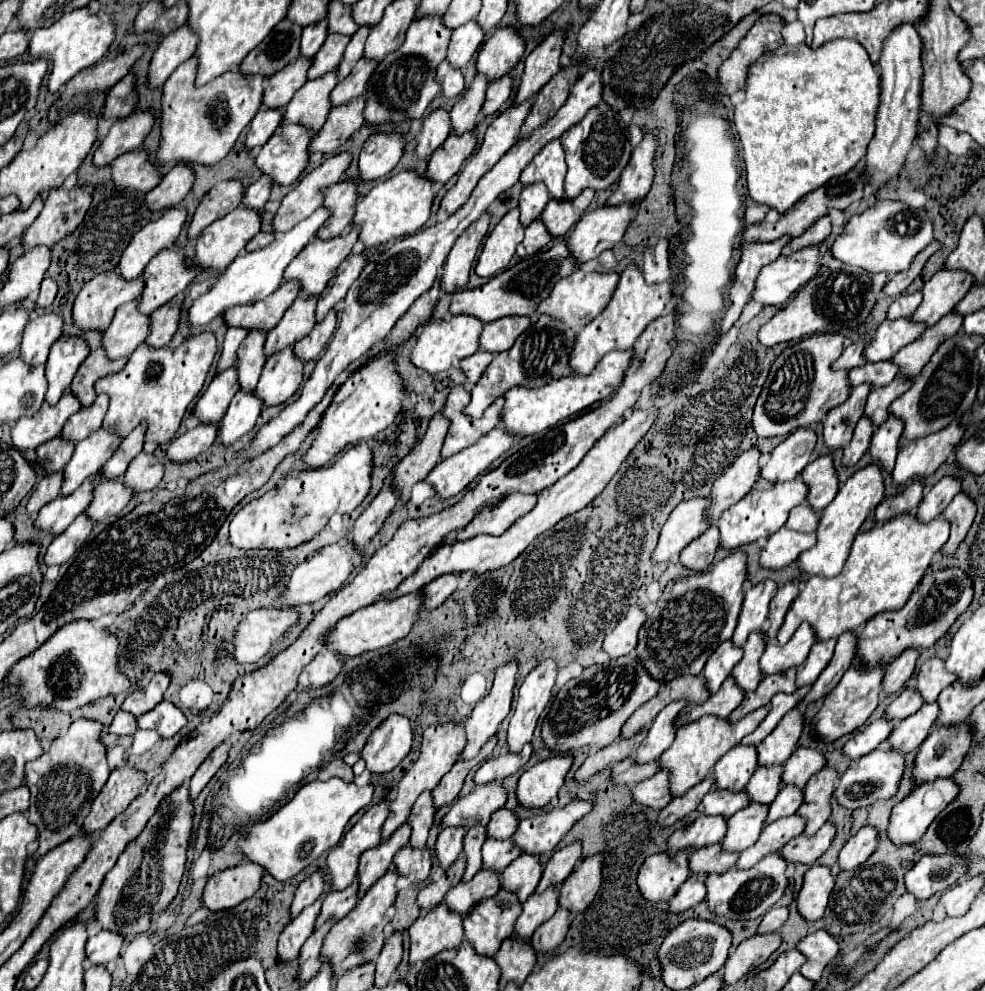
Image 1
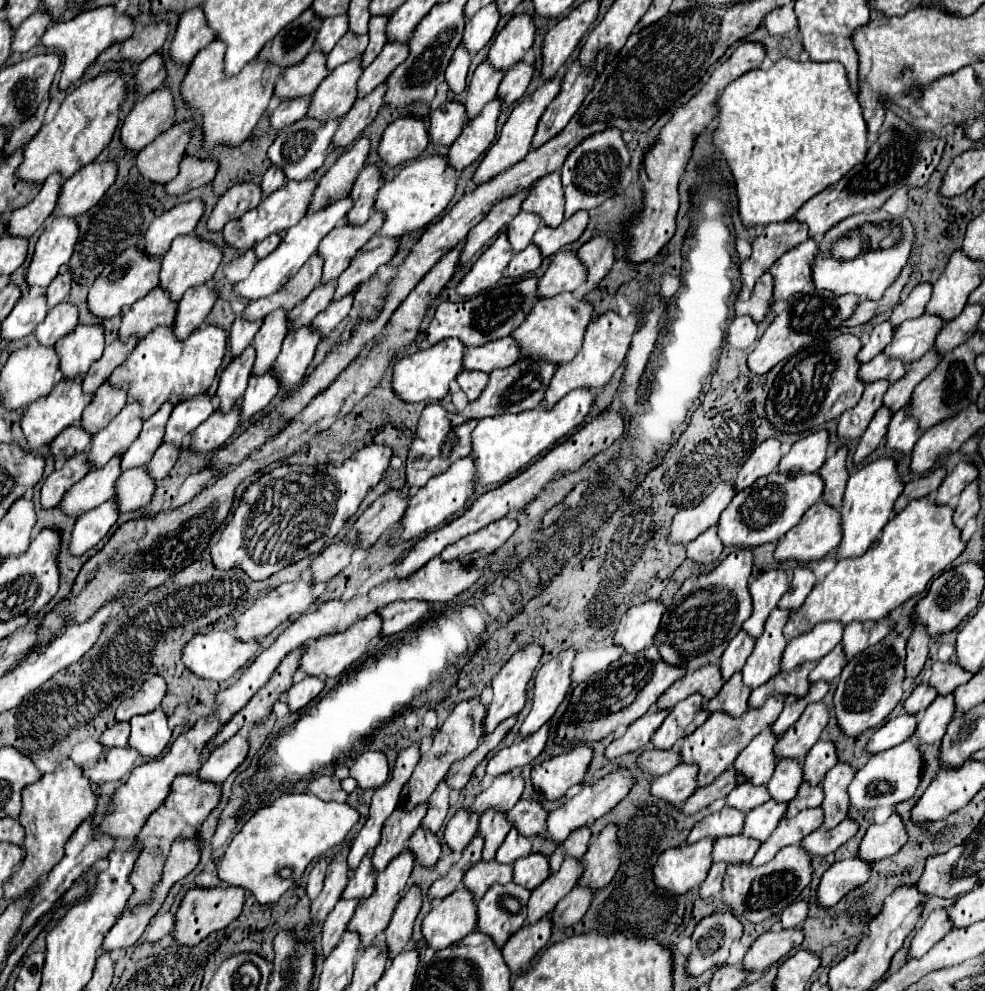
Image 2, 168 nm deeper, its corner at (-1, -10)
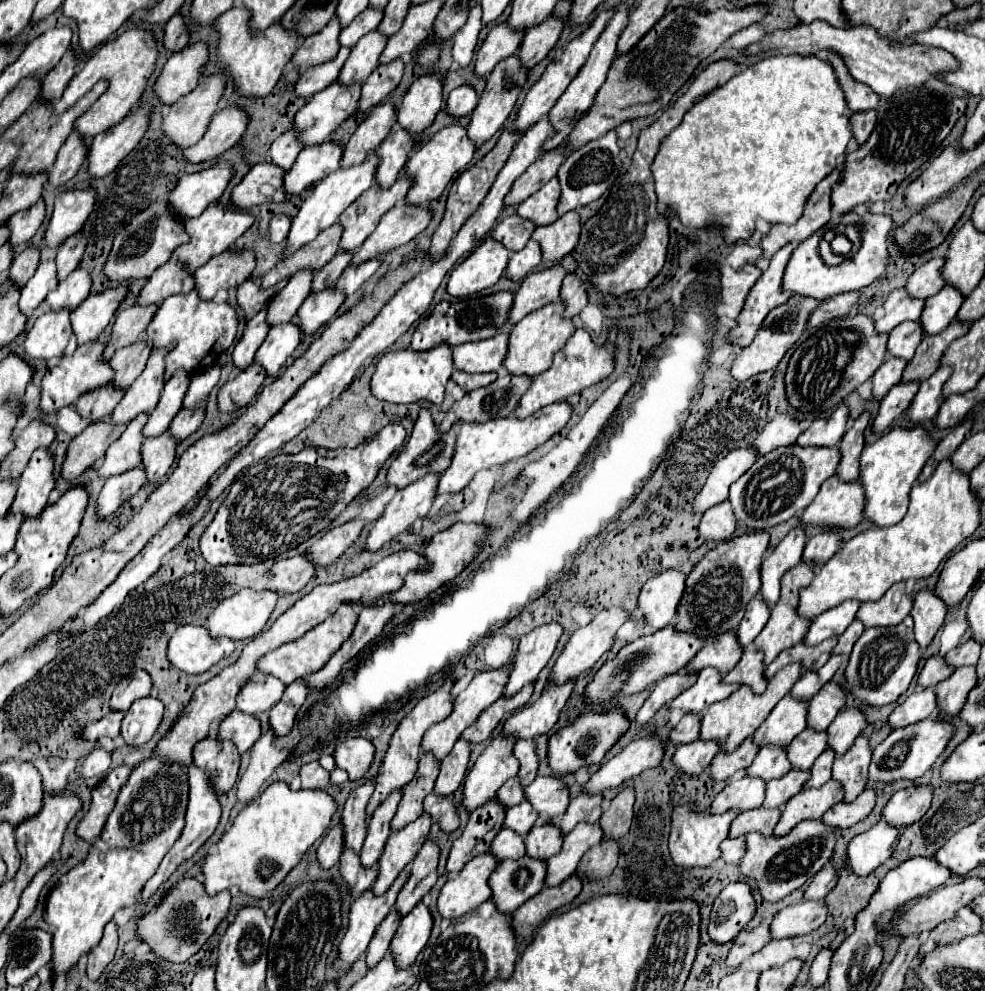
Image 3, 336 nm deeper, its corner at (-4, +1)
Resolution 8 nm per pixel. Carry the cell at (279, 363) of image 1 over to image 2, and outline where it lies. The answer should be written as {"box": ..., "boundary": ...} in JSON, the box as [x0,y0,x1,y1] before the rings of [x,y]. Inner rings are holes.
{"box":[273,326,321,388],"boundary":[[[313,326],[297,328],[285,336],[281,354],[273,364],[283,384],[293,388],[303,380],[319,342],[321,334]]]}

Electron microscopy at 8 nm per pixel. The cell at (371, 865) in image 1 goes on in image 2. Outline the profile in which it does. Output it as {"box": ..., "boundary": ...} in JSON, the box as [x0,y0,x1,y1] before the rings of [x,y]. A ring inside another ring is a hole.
{"box":[373,802,427,872],"boundary":[[[427,802],[417,804],[411,810],[397,808],[387,820],[381,830],[381,842],[373,850],[373,868],[375,872],[381,872],[397,854],[405,850],[405,842],[415,832],[415,828],[421,824],[427,812]]]}

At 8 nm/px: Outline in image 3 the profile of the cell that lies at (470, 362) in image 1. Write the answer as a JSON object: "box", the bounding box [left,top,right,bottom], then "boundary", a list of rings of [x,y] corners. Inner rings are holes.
{"box":[452,369,498,391],"boundary":[[[458,369],[452,373],[452,379],[466,391],[474,391],[474,389],[480,389],[480,387],[486,387],[490,385],[498,375],[492,371],[492,373],[460,373]]]}

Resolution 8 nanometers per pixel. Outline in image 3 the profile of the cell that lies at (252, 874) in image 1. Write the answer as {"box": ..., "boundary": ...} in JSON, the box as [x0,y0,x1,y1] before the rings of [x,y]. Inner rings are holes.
{"box":[138,877,232,963],"boundary":[[[186,877],[166,893],[162,903],[154,911],[146,913],[138,921],[138,935],[154,949],[154,953],[160,959],[182,963],[190,959],[208,941],[218,923],[228,915],[230,901],[232,901],[230,891],[210,897],[208,893],[204,893],[202,881]]]}

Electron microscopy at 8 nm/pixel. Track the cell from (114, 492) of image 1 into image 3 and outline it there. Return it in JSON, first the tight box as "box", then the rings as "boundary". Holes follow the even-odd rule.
{"box":[142,433,176,483],"boundary":[[[162,433],[160,437],[154,439],[144,439],[142,443],[142,465],[146,471],[146,479],[150,483],[162,479],[172,461],[174,461],[174,451],[176,451],[176,441],[172,441],[172,437],[166,433]]]}

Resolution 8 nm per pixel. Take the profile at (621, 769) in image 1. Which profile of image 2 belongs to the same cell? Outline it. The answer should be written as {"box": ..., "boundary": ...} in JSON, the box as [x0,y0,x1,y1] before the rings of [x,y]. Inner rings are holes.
{"box":[639,748,681,776],"boundary":[[[651,748],[651,750],[645,750],[641,756],[639,756],[639,766],[655,776],[661,776],[661,774],[667,774],[671,772],[677,764],[681,762],[681,756],[679,756],[679,750],[677,748],[669,748],[669,750],[657,750],[657,748]]]}

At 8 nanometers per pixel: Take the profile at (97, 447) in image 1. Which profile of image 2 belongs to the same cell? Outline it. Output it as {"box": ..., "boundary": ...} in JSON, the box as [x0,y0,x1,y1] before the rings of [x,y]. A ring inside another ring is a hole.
{"box":[87,402,141,468],"boundary":[[[129,402],[105,428],[93,436],[91,450],[87,454],[91,468],[101,468],[101,464],[107,464],[117,452],[125,452],[139,436],[141,426],[141,406],[137,402]]]}

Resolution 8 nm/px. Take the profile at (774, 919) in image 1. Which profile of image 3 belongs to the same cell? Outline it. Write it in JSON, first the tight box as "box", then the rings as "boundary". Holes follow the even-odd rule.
{"box":[804,867,836,901],"boundary":[[[832,867],[822,869],[820,873],[816,873],[812,883],[806,887],[804,899],[806,901],[822,901],[832,891],[834,885],[836,885],[836,873],[834,873],[834,869]]]}

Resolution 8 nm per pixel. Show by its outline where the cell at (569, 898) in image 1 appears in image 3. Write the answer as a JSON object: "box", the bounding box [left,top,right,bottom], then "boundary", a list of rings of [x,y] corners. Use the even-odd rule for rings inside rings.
{"box":[598,789,634,841],"boundary":[[[622,789],[610,803],[610,809],[602,813],[598,825],[608,841],[622,841],[628,835],[632,823],[632,805],[634,805],[634,791]]]}

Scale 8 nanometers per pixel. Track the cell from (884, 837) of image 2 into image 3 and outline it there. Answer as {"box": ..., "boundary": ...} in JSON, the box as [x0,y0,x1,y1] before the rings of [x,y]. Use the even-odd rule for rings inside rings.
{"box":[882,785,932,829],"boundary":[[[918,785],[914,795],[906,795],[900,789],[890,797],[888,805],[884,807],[882,819],[888,821],[892,827],[902,829],[902,827],[908,827],[908,825],[920,821],[920,817],[928,811],[930,803],[932,803],[930,785]]]}

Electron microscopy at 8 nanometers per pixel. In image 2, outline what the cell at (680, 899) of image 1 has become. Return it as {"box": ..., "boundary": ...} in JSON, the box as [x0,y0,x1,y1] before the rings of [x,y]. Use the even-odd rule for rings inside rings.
{"box":[701,862,727,898],"boundary":[[[715,862],[707,874],[707,878],[701,884],[701,896],[709,898],[709,896],[717,896],[723,888],[723,874],[725,874],[727,864],[725,862]]]}

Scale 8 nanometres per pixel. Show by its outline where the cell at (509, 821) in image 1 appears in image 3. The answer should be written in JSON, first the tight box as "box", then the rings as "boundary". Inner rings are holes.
{"box":[524,777,568,819],"boundary":[[[536,777],[532,785],[524,789],[528,803],[536,809],[538,815],[554,819],[564,815],[568,807],[568,787],[558,777]]]}

